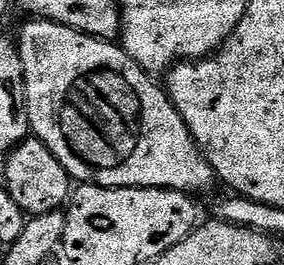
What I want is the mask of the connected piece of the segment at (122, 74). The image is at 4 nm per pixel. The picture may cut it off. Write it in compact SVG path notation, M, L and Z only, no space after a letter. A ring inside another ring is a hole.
M35 18L22 25L19 46L32 134L55 153L63 169L67 169L70 180L81 185L166 187L168 191L186 193L201 191L215 183L211 165L169 99L166 88L162 84L160 87L153 80L156 78L144 71L124 47L108 39L97 39L70 27Z

